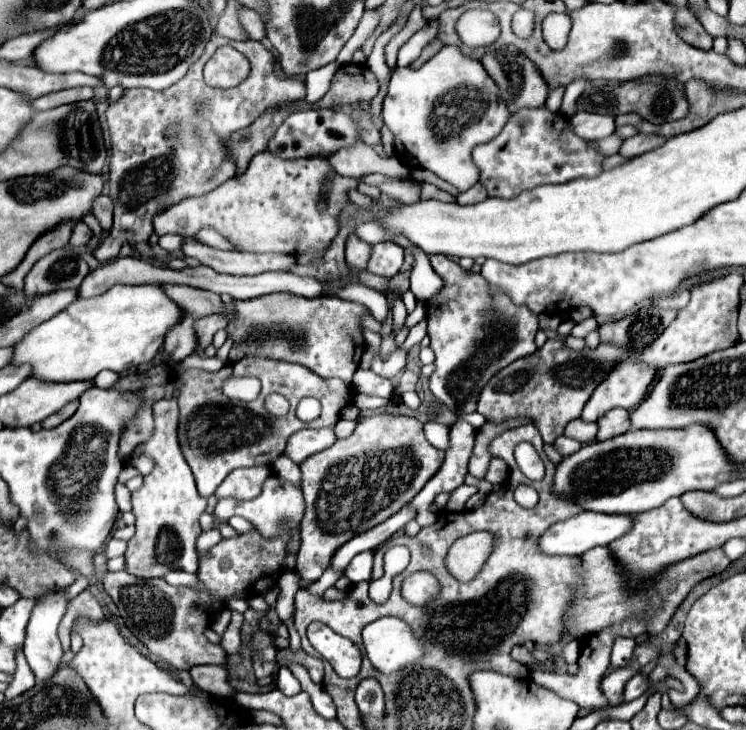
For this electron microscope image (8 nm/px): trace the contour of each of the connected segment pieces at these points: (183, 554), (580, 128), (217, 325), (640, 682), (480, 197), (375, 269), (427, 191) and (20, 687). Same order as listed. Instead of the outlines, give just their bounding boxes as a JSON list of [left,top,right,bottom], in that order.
[[126,399,206,579],[570,111,614,141],[196,315,226,353],[624,673,648,701],[456,183,488,205],[368,243,404,277],[420,183,454,201],[6,653,36,699]]

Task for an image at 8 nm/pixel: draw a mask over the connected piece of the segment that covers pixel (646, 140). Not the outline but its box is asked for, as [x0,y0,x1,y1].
[620,133,666,157]

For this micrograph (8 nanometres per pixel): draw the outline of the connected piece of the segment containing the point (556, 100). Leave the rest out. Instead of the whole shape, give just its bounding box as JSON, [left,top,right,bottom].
[546,87,564,111]

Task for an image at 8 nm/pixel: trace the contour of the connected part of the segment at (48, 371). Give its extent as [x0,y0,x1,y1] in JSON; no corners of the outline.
[10,285,182,381]

